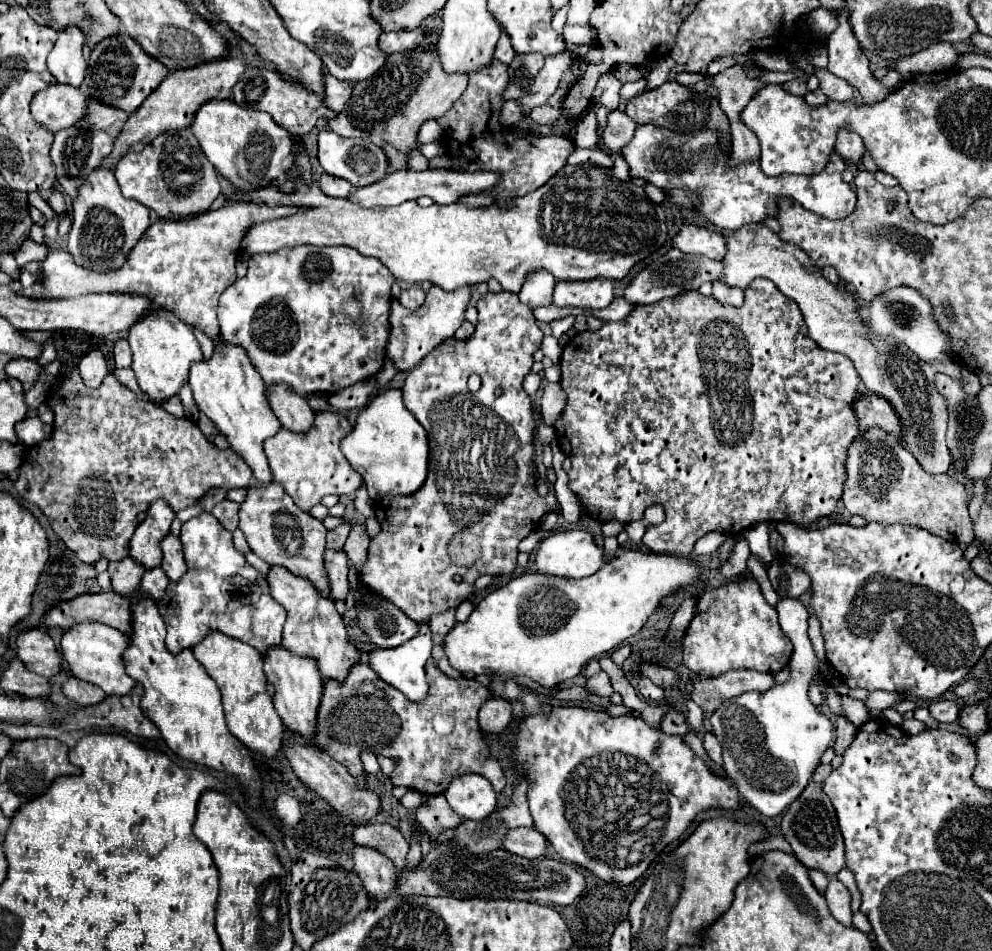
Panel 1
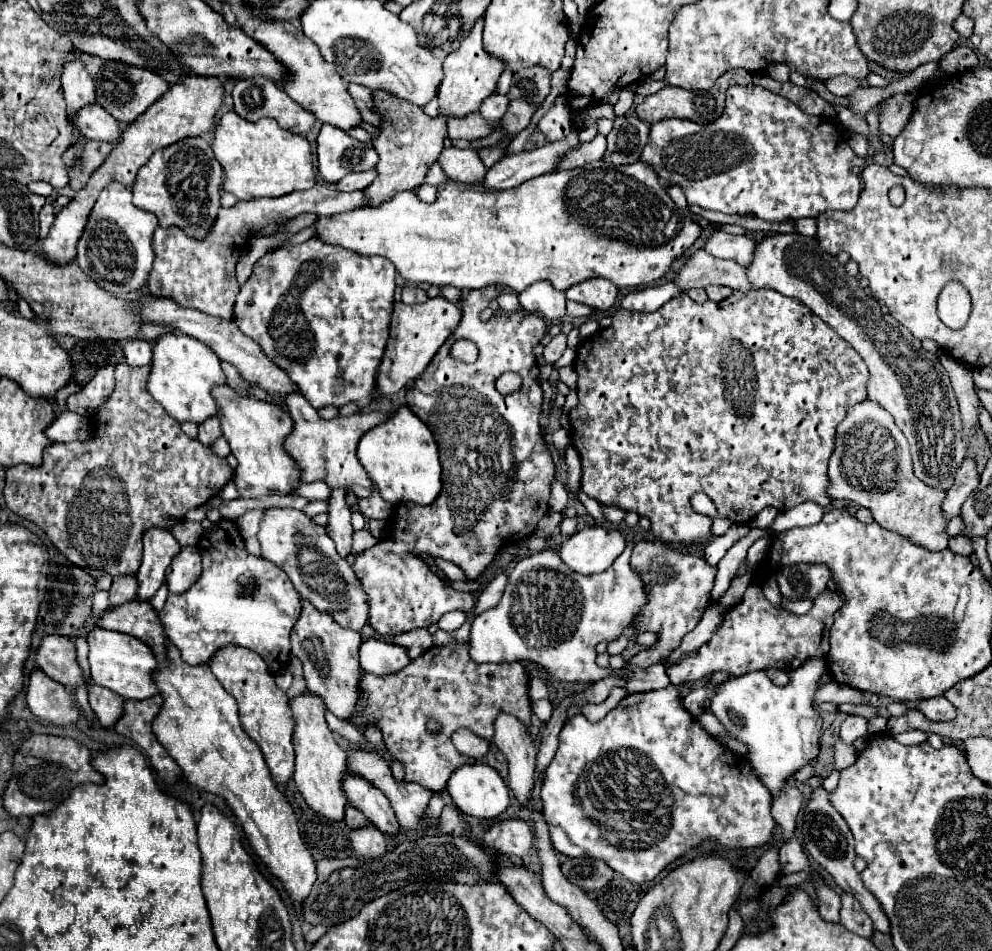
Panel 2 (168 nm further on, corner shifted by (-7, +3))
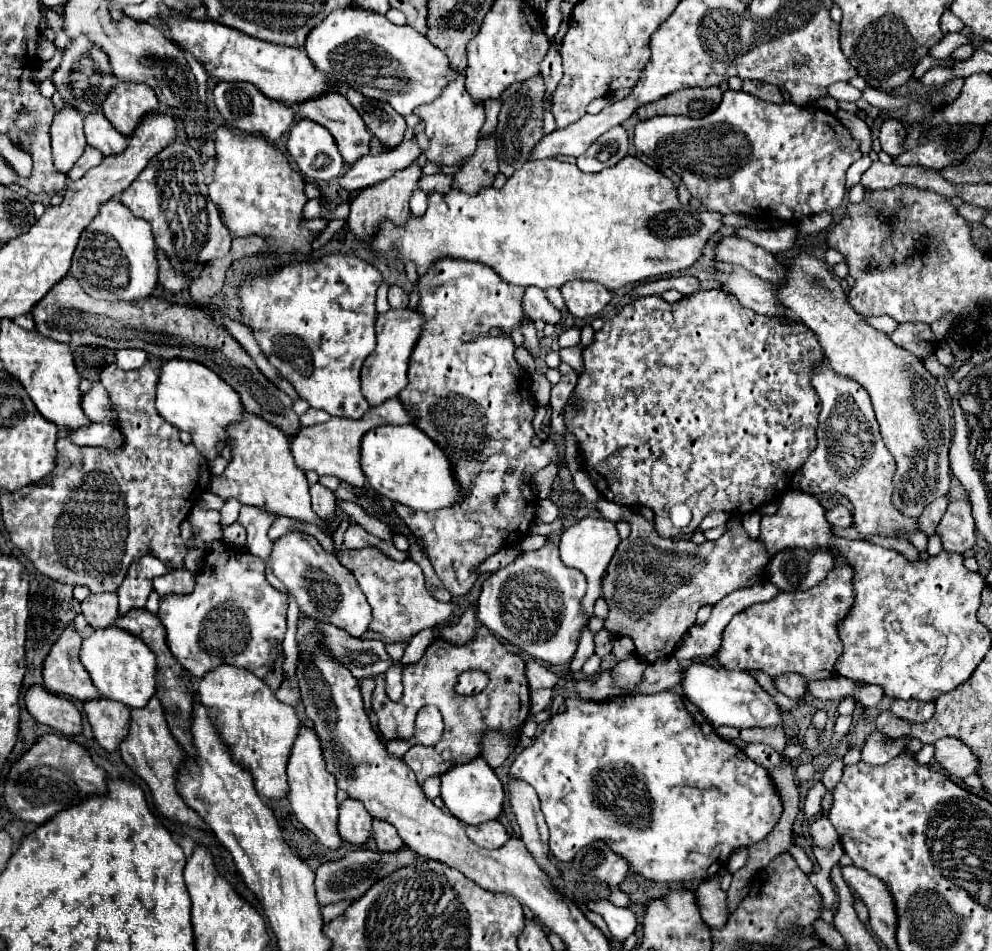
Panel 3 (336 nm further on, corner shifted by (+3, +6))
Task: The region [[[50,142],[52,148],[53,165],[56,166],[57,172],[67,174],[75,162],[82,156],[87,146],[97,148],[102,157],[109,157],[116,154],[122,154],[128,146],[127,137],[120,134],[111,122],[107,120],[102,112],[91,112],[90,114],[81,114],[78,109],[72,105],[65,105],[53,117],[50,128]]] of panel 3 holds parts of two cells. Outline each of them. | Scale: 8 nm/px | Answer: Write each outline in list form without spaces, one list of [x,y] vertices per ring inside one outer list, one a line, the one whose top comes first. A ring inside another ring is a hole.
[[[65,105],[53,117],[50,128],[53,165],[67,174],[88,146],[84,134],[84,114],[72,105]]]
[[[102,112],[84,115],[84,134],[87,145],[97,148],[102,157],[122,154],[128,146],[127,137],[115,130]]]

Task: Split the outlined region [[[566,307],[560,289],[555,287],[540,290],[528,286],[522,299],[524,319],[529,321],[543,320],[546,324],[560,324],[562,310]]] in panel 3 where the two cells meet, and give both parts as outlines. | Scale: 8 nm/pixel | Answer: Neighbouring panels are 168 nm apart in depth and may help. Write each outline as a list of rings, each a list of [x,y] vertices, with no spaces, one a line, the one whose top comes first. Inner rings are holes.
[[[528,286],[522,299],[524,319],[543,320],[546,324],[560,324],[562,313],[555,308],[540,288]]]
[[[555,287],[547,288],[545,291],[545,297],[547,297],[547,300],[555,306],[555,308],[558,308],[559,311],[562,310],[564,307],[566,307],[565,301],[563,301],[562,294],[560,289],[557,289]]]

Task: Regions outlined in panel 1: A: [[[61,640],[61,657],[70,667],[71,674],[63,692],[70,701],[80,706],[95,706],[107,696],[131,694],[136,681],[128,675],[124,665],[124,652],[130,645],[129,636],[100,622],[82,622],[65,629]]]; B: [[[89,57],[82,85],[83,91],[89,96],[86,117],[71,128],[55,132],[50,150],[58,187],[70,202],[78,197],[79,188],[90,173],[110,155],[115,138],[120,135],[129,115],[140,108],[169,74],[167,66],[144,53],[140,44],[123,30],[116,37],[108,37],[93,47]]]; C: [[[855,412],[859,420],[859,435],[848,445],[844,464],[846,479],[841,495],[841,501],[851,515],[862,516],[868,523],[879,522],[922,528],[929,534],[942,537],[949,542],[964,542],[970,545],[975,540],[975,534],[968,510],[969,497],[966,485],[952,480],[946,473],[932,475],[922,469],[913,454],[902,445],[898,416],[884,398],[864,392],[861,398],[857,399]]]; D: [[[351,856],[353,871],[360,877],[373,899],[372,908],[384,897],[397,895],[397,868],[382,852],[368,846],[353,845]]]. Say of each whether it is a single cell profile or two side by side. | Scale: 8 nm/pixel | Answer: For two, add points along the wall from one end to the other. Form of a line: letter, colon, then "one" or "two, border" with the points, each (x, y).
A: two, border (73, 677), (75, 676), (97, 685), (107, 695)
B: two, border (89, 99), (95, 99), (105, 105), (122, 109), (128, 115)
C: two, border (859, 435), (869, 426), (875, 425), (887, 430), (899, 440)
D: one

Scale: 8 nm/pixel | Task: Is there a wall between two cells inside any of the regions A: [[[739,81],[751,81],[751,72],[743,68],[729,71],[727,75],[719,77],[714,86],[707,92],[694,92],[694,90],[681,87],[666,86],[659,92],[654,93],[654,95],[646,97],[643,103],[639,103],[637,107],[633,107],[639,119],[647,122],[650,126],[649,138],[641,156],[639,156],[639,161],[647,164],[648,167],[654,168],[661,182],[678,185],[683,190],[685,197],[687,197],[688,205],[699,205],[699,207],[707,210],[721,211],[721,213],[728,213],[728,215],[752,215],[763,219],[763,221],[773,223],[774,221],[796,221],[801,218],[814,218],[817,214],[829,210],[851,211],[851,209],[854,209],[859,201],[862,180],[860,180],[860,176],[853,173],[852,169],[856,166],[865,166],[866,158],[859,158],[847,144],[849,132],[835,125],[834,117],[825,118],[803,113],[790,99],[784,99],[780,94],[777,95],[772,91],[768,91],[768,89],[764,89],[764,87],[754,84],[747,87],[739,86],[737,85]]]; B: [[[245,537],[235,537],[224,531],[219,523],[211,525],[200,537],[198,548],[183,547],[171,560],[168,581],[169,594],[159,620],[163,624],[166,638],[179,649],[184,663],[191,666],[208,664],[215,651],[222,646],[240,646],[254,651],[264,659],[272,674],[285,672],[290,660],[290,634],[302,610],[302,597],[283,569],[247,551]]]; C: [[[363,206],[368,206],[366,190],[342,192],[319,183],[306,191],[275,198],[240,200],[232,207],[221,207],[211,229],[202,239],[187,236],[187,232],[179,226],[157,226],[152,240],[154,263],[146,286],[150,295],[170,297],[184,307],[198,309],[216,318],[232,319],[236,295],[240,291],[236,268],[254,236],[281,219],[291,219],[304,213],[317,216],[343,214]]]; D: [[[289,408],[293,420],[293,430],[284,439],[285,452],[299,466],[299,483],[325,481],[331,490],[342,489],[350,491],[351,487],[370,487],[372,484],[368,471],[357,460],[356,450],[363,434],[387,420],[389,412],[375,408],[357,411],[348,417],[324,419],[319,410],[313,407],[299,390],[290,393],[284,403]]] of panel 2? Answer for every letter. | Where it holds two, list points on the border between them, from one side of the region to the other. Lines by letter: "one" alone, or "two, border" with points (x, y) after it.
A: two, border (736, 85), (725, 92), (724, 107), (716, 119), (699, 123), (670, 117), (649, 125)
B: two, border (198, 548), (197, 550), (201, 557), (201, 572), (198, 578), (184, 591), (170, 594)
C: one
D: one

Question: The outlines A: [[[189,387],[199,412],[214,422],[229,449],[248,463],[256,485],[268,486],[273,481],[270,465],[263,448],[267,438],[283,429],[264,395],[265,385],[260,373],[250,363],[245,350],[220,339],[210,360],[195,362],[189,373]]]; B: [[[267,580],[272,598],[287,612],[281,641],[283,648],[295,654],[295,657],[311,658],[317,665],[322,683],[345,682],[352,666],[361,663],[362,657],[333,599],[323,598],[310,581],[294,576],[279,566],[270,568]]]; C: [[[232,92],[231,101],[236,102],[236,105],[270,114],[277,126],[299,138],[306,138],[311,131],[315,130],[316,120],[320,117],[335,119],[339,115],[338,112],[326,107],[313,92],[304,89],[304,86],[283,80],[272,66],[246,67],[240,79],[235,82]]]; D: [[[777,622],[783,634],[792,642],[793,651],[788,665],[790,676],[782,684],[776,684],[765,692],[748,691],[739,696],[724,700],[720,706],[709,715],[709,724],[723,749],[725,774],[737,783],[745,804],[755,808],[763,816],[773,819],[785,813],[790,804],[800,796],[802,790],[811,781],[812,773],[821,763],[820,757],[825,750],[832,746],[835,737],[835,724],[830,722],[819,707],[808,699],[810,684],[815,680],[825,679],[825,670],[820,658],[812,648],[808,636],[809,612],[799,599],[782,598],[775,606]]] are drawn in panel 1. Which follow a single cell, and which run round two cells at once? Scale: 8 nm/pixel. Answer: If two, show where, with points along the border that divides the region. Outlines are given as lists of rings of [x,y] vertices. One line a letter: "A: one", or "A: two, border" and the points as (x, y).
A: one
B: one
C: one
D: one

